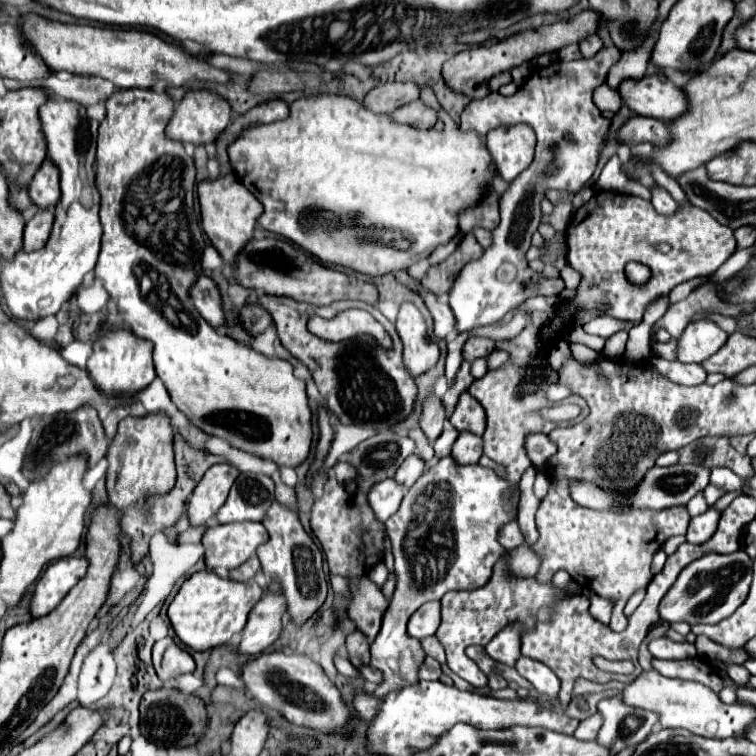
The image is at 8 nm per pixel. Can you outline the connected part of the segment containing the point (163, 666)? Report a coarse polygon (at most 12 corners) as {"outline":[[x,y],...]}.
{"outline":[[171,637],[153,645],[161,681],[195,671],[193,657]]}

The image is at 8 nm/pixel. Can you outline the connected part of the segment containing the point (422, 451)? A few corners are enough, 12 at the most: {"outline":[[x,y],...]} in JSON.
{"outline":[[421,429],[409,431],[416,443],[416,454],[427,464],[434,460],[434,450],[421,433]]}

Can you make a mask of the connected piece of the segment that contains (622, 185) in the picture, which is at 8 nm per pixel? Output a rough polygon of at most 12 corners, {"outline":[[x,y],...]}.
{"outline":[[617,155],[597,179],[601,191],[633,193],[651,201],[647,187],[627,179]]}

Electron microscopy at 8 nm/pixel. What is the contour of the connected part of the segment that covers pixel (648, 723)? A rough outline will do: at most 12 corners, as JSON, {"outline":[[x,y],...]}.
{"outline":[[603,699],[597,741],[617,755],[657,725],[653,711]]}

